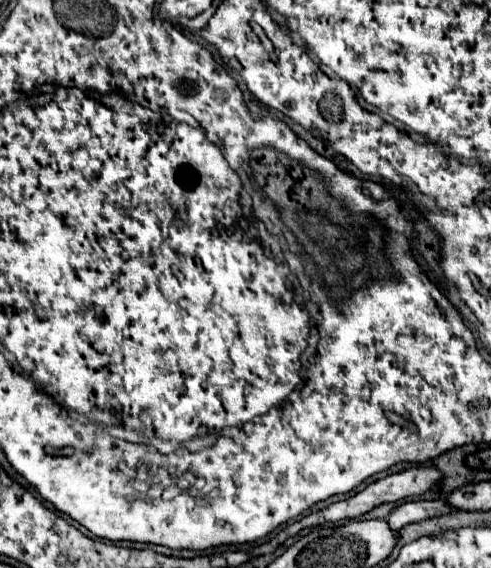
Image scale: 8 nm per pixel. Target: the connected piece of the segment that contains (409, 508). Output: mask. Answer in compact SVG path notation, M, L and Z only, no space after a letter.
M443 499L409 501L409 503L395 507L389 513L387 523L389 523L391 531L399 531L401 527L405 527L409 523L417 523L417 521L423 521L423 519L429 519L429 517L439 517L439 515L445 515L445 513L451 513L451 507Z

